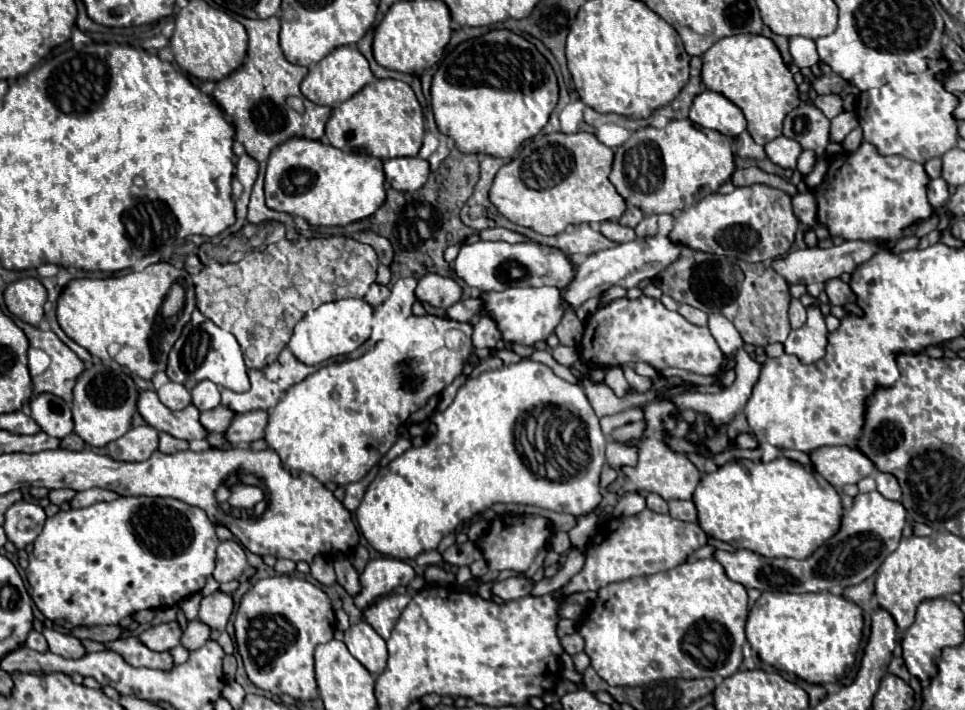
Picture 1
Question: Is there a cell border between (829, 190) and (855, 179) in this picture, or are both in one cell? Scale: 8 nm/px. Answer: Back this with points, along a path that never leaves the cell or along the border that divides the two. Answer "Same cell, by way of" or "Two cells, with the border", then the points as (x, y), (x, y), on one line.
Same cell, by way of (844, 188)

